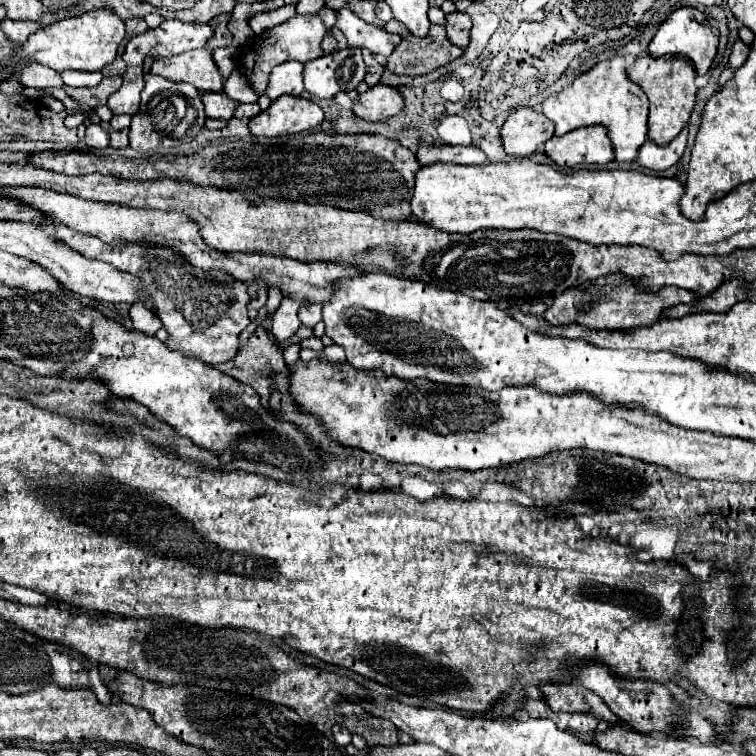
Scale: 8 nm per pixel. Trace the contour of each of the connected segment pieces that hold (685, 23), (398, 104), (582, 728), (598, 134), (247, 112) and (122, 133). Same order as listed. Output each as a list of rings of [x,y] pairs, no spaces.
[[[682,6],[678,10],[674,10],[670,14],[670,18],[666,22],[660,24],[656,36],[652,38],[648,50],[652,56],[666,56],[666,54],[680,54],[688,60],[694,62],[694,68],[700,76],[704,76],[710,70],[710,64],[718,52],[718,42],[720,42],[720,32],[718,28],[710,26],[708,18],[704,12],[700,12],[698,8],[692,6]]]
[[[376,84],[354,100],[352,110],[362,120],[380,122],[404,110],[404,96],[400,96],[400,92],[392,86]]]
[[[580,712],[580,716],[570,716],[568,730],[580,732],[580,734],[592,734],[598,726],[596,716],[588,716],[588,712]]]
[[[594,124],[592,128],[568,132],[568,136],[554,136],[546,142],[544,154],[566,168],[578,164],[606,164],[612,160],[612,142],[608,140],[608,130]]]
[[[240,104],[234,112],[236,118],[254,118],[256,114],[260,112],[260,106],[258,104]]]
[[[124,128],[124,130],[112,130],[110,132],[110,146],[112,148],[124,148],[124,146],[128,146],[128,128]]]

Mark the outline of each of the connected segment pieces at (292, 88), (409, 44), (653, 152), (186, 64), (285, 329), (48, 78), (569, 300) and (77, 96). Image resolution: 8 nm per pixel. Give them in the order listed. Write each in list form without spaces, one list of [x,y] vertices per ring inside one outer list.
[[[284,62],[284,64],[276,66],[276,68],[272,68],[270,82],[268,82],[268,88],[264,90],[264,94],[270,100],[276,100],[282,94],[300,96],[304,92],[302,68],[304,66],[300,62]]]
[[[390,20],[384,24],[388,32],[394,32],[402,36],[404,42],[392,52],[388,58],[388,70],[394,74],[406,74],[406,76],[418,76],[428,74],[434,68],[448,64],[462,56],[462,48],[456,48],[444,30],[444,26],[430,26],[428,36],[418,38],[408,32],[398,20]]]
[[[684,128],[666,146],[658,146],[654,140],[646,140],[646,144],[640,146],[640,150],[638,150],[638,162],[642,166],[646,166],[648,170],[662,172],[662,170],[674,166],[682,158],[682,154],[686,150],[686,142],[688,142],[688,128]]]
[[[206,48],[154,60],[150,72],[166,80],[188,82],[200,92],[220,92],[224,86],[222,72],[212,60],[212,52]]]
[[[282,300],[280,308],[272,314],[272,334],[274,338],[292,338],[300,328],[300,320],[296,316],[300,304],[292,300]]]
[[[35,62],[28,64],[22,72],[24,72],[24,74],[20,74],[22,86],[32,86],[32,88],[46,88],[46,86],[62,88],[64,86],[62,78],[56,72],[52,72],[50,68],[38,66]]]
[[[600,276],[600,280],[592,280],[592,284],[582,284],[580,288],[568,288],[568,292],[562,292],[554,298],[552,306],[546,310],[544,318],[552,326],[564,326],[564,324],[582,324],[590,330],[628,330],[628,328],[642,328],[652,326],[656,320],[660,320],[666,312],[670,318],[682,318],[686,314],[692,314],[696,310],[696,304],[680,304],[694,300],[694,292],[688,292],[686,298],[682,296],[682,290],[676,286],[660,288],[660,292],[640,292],[640,288],[632,288],[624,276]]]
[[[112,76],[112,78],[104,78],[98,86],[94,88],[64,88],[82,108],[98,108],[102,104],[106,104],[106,100],[110,98],[110,94],[114,94],[118,88],[122,86],[122,76]]]

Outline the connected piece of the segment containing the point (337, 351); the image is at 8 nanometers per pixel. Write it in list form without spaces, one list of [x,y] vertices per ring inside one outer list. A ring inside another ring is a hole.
[[[336,344],[322,348],[322,350],[318,352],[318,356],[316,356],[316,358],[318,358],[318,360],[328,360],[330,364],[346,364],[344,350],[342,350],[340,346],[336,346]]]

